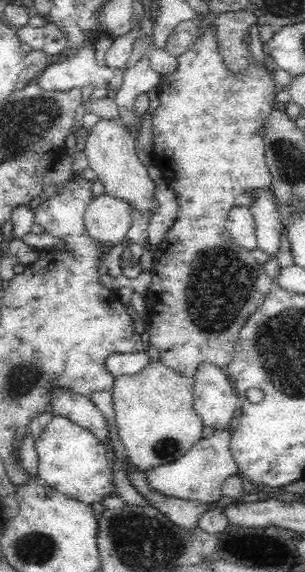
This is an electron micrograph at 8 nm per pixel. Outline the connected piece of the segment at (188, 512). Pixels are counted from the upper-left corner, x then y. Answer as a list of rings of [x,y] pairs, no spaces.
[[[142,474],[132,476],[132,486],[147,500],[148,505],[159,510],[169,521],[181,528],[197,529],[201,516],[215,507],[215,504],[198,503],[187,499],[164,498],[151,490],[145,475]]]

